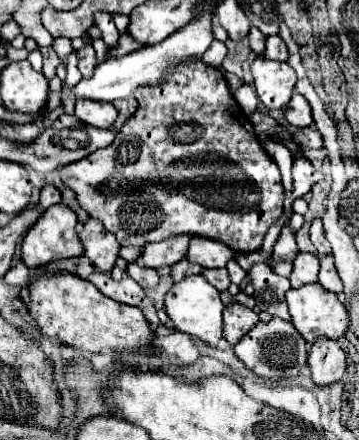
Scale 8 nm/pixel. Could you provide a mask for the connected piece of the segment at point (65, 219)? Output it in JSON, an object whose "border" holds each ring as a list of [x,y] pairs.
{"border":[[[55,204],[55,206],[47,208],[41,214],[41,218],[31,226],[27,236],[23,238],[21,260],[25,262],[25,266],[27,268],[41,268],[41,266],[55,262],[55,260],[83,256],[83,246],[81,246],[81,240],[79,240],[75,226],[77,226],[77,214],[73,210],[69,210],[65,204]]]}

